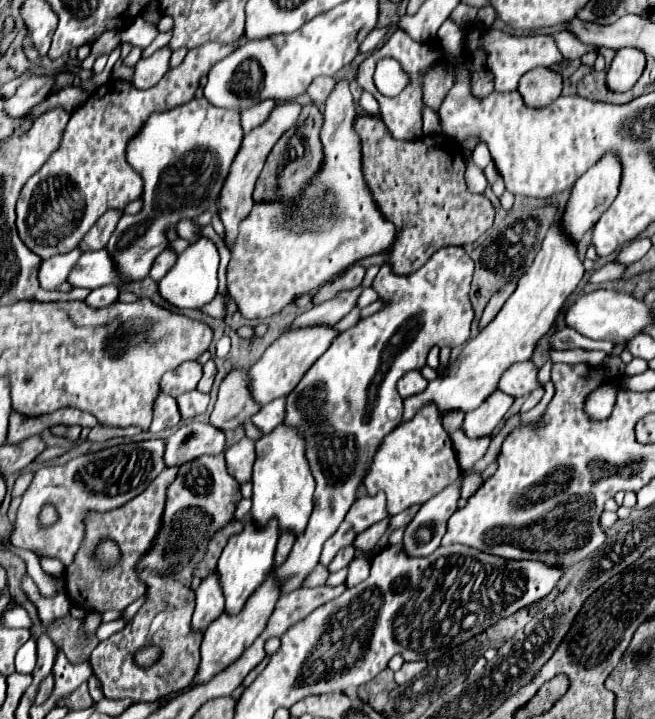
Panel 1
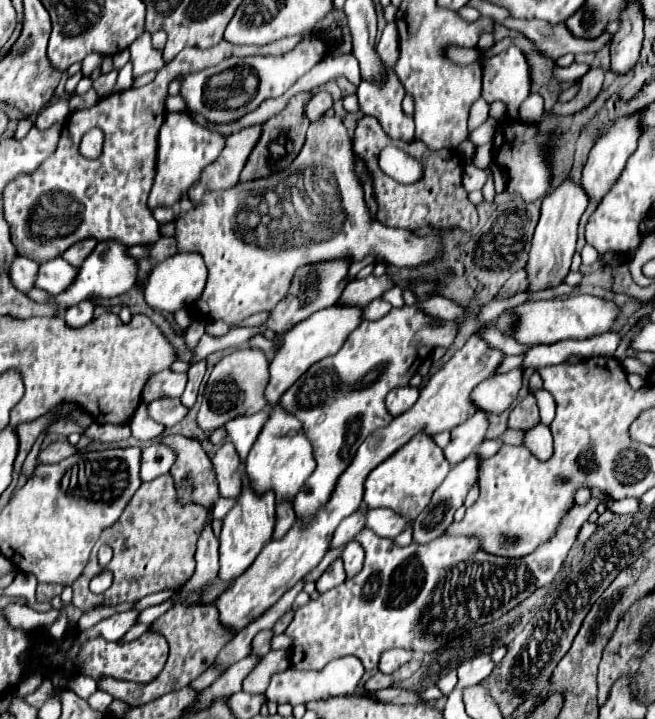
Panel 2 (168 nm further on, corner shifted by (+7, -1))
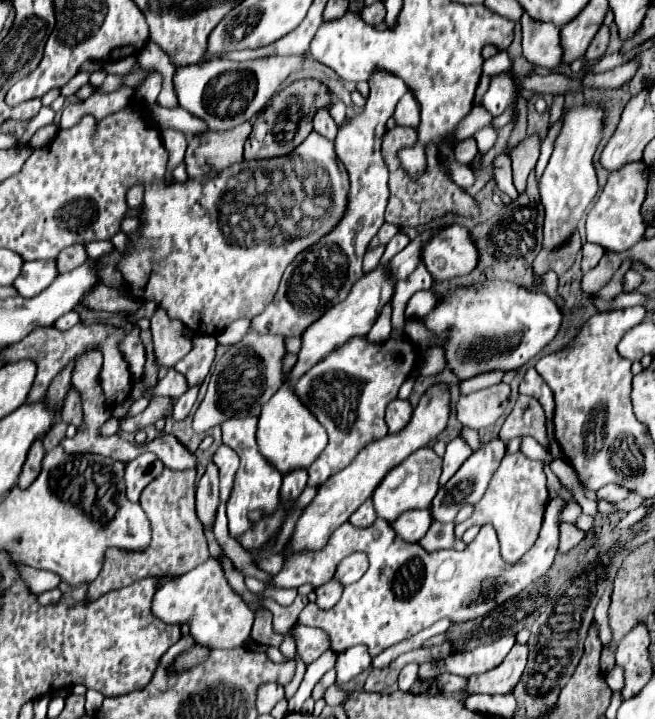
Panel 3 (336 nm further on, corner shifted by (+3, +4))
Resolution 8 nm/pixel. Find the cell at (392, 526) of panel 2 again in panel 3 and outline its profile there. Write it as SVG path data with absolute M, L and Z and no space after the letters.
M421 509L421 511L405 511L401 513L391 527L395 529L395 533L405 539L405 541L419 541L425 535L425 529L429 529L431 525L431 513L429 509Z

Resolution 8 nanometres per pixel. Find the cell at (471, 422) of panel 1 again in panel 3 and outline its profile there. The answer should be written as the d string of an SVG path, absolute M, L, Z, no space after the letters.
M457 435L449 441L447 451L443 455L443 475L441 475L441 485L445 485L455 473L457 469L463 465L463 461L473 453L473 449L467 445L467 441Z

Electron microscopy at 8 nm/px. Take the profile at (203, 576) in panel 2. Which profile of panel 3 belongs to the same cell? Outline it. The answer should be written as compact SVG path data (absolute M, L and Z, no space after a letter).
M209 463L205 475L197 481L197 517L205 527L211 527L215 523L217 505L219 505L219 477L215 463Z

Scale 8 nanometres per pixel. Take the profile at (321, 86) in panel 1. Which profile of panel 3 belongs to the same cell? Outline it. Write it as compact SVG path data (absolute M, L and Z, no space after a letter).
M325 107L315 113L315 117L313 117L313 127L315 127L323 137L335 139L335 135L337 135L337 125L335 125L333 117L329 115L329 109L325 109Z

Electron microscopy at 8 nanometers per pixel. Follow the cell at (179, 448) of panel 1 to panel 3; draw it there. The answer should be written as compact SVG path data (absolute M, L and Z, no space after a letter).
M143 453L127 463L125 469L125 485L127 497L131 501L139 501L139 493L165 469L163 461L157 459L155 453Z

